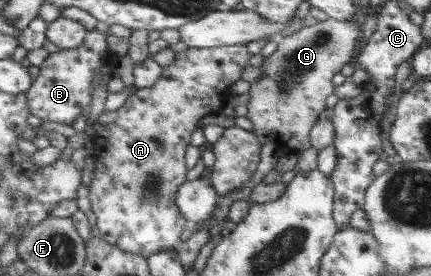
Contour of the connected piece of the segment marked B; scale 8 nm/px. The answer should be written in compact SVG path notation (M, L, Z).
M90 30L80 48L61 50L49 54L39 66L39 75L27 91L28 109L31 115L42 121L72 126L85 107L92 103L92 79L94 71L100 69L100 59L110 56L104 33Z

